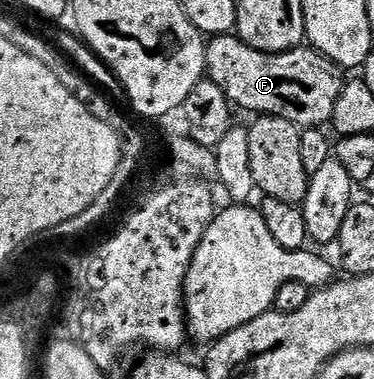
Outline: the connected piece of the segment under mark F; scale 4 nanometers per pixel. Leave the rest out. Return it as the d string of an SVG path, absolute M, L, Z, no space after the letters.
M235 33L216 35L207 43L207 75L236 108L255 111L256 116L276 115L293 121L301 129L319 129L330 124L345 82L344 68L310 45L270 55L253 49Z

